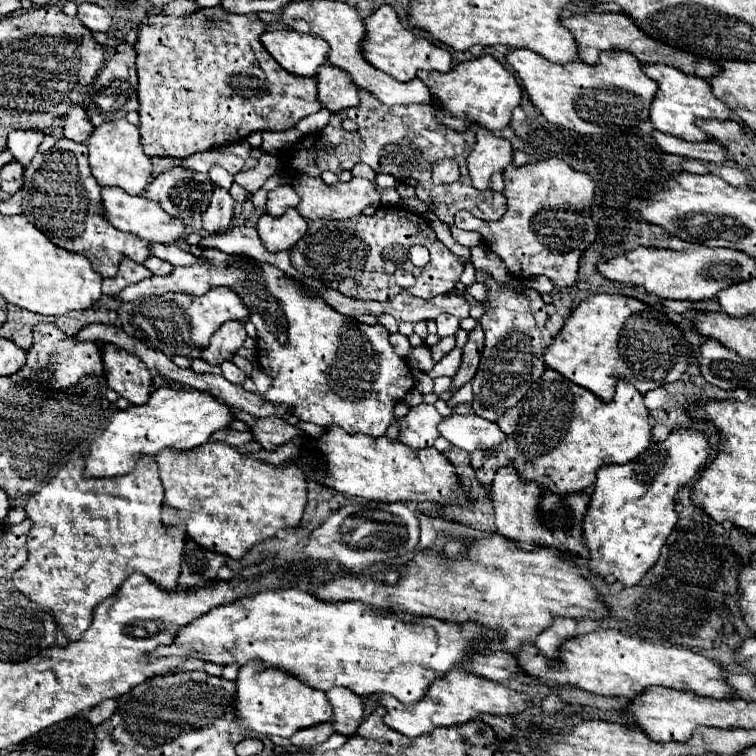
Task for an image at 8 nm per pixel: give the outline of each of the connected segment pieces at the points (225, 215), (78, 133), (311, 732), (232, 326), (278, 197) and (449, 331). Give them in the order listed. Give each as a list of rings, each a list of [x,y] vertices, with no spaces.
[[[214,186],[214,196],[210,200],[210,206],[204,214],[204,222],[202,228],[216,234],[222,232],[224,228],[230,226],[230,220],[234,216],[234,200],[228,194],[228,190]]]
[[[74,106],[64,118],[64,136],[76,142],[86,142],[92,132],[94,126],[88,118],[88,112],[82,106]]]
[[[324,722],[324,724],[318,724],[318,726],[310,726],[306,730],[298,730],[298,734],[294,734],[290,740],[292,740],[294,746],[306,748],[306,746],[314,746],[314,744],[328,740],[332,732],[334,732],[332,722]]]
[[[226,322],[226,326],[216,330],[210,346],[202,350],[202,358],[210,364],[222,364],[224,360],[230,360],[238,348],[242,348],[246,338],[244,322]]]
[[[280,184],[276,190],[272,190],[268,194],[268,202],[266,202],[266,210],[272,216],[282,216],[288,208],[296,208],[300,202],[298,194],[292,190],[290,184]]]
[[[440,314],[436,318],[436,324],[438,324],[438,336],[442,336],[442,338],[452,336],[458,330],[458,320],[454,316],[450,316],[450,314]]]

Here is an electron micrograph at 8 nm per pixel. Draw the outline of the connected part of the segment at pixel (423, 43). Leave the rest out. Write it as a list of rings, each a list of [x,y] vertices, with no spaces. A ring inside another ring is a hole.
[[[388,4],[380,6],[372,16],[366,18],[366,40],[364,40],[366,60],[378,70],[390,74],[398,82],[408,82],[416,78],[418,70],[436,70],[448,72],[452,70],[452,54],[446,48],[438,48],[430,40],[416,36],[412,28],[404,28],[396,10]]]

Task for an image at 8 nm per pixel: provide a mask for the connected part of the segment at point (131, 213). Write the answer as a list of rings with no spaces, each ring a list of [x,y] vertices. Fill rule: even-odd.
[[[102,188],[102,204],[106,210],[106,218],[112,226],[116,226],[122,232],[132,232],[138,234],[140,238],[146,238],[150,242],[162,242],[162,244],[174,244],[176,240],[184,238],[188,228],[184,226],[184,222],[180,218],[170,218],[170,214],[166,214],[162,210],[162,206],[158,206],[158,202],[148,200],[146,196],[130,196],[124,190],[118,188]]]

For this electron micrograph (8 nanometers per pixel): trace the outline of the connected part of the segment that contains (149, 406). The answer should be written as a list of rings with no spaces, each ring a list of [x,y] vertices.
[[[170,384],[160,386],[152,392],[146,404],[118,410],[112,416],[106,430],[90,444],[84,472],[92,478],[128,474],[140,454],[156,456],[164,448],[192,450],[200,444],[206,444],[214,432],[230,428],[232,420],[236,420],[234,410],[222,400],[214,398],[210,392],[174,388]]]

